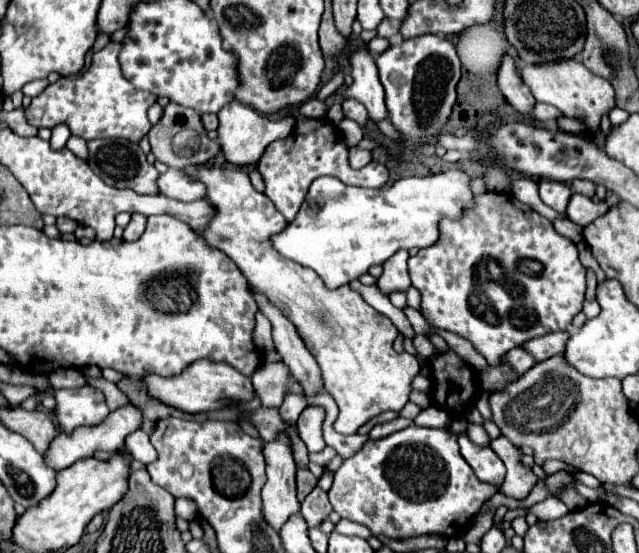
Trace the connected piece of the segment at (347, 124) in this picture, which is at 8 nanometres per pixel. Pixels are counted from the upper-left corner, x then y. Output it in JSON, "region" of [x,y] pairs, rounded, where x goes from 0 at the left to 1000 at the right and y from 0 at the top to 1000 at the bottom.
{"region":[[[538,215],[532,222],[532,237],[535,237],[535,248],[538,248],[541,262],[557,262],[567,251],[567,233],[551,215]]]}

